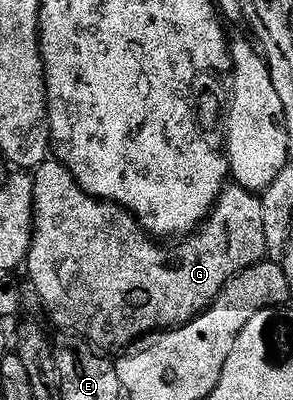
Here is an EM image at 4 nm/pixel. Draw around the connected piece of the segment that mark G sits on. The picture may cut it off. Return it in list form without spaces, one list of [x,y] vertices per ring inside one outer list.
[[[48,159],[45,163],[41,163],[38,169],[34,170],[31,195],[33,198],[33,232],[31,234],[31,250],[27,252],[25,262],[25,270],[27,269],[28,275],[31,276],[31,285],[35,288],[35,293],[39,296],[44,311],[51,316],[52,323],[57,328],[63,329],[59,331],[66,331],[68,334],[90,343],[99,351],[107,351],[103,349],[119,349],[118,351],[123,351],[149,333],[173,329],[187,324],[215,300],[217,294],[227,286],[227,282],[233,280],[236,275],[248,269],[249,266],[258,265],[260,261],[267,257],[264,222],[261,216],[261,197],[252,190],[242,189],[234,183],[228,184],[220,193],[219,200],[211,206],[207,220],[190,235],[184,236],[174,243],[160,243],[142,229],[139,222],[136,221],[134,213],[122,209],[120,205],[115,205],[112,201],[100,201],[97,197],[90,197],[77,183],[77,179],[73,179],[73,175],[58,159]]]

